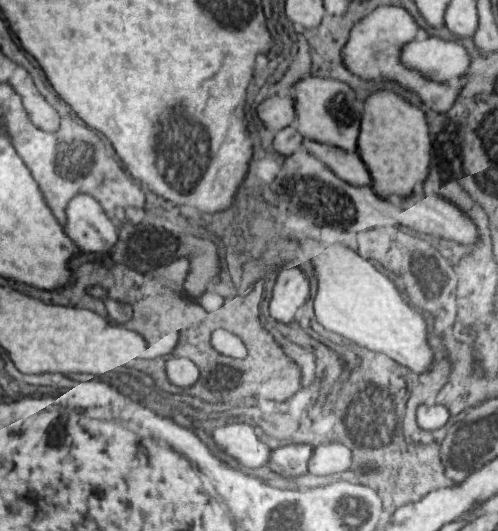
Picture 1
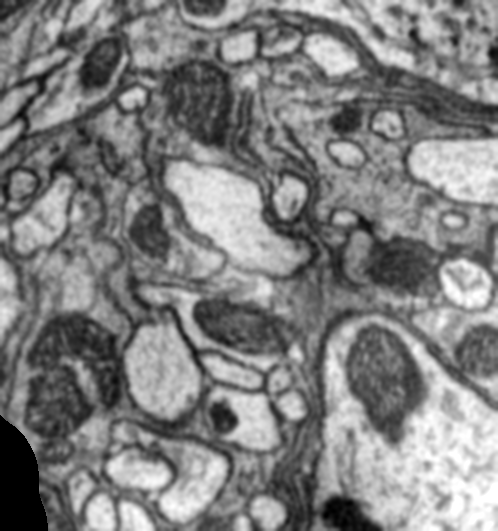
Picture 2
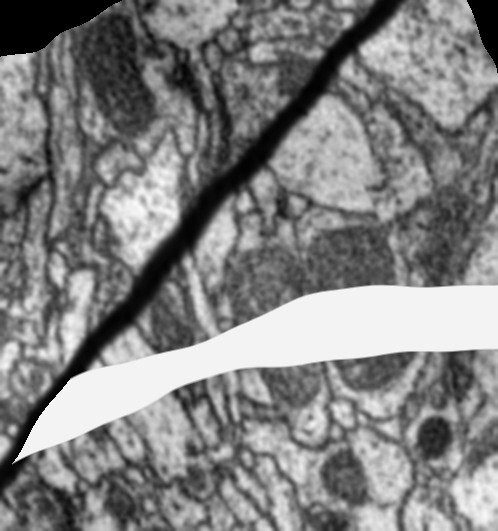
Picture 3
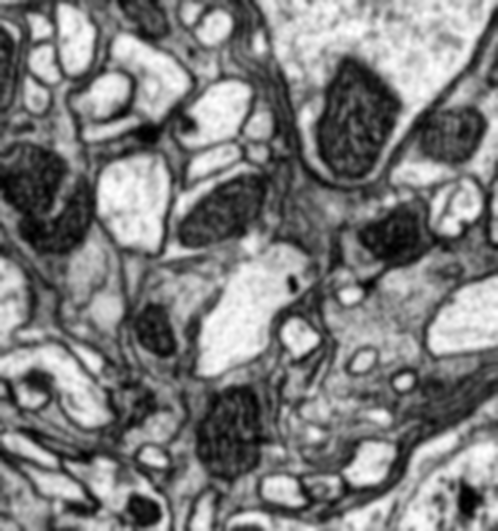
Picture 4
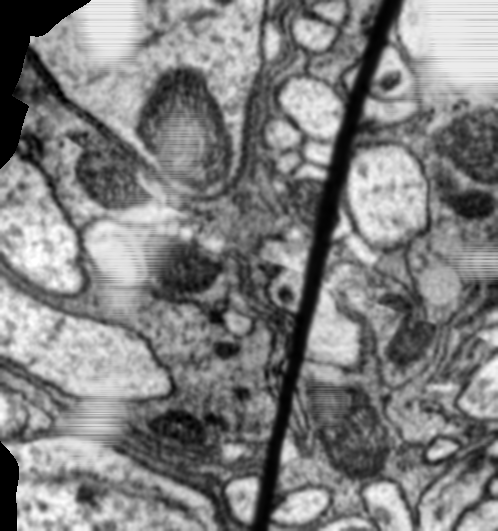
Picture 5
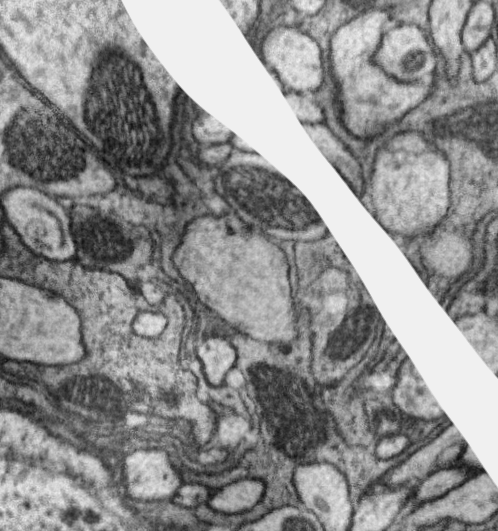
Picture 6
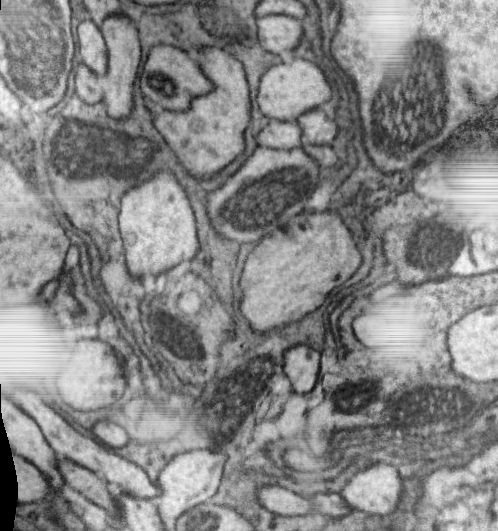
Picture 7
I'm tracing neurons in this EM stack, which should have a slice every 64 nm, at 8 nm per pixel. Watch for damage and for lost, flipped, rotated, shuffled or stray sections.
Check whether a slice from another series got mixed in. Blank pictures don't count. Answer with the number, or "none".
3

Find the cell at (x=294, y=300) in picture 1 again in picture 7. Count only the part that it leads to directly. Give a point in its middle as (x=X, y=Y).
(x=300, y=364)

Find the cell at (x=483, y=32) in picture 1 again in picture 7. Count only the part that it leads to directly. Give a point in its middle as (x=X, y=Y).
(x=87, y=90)

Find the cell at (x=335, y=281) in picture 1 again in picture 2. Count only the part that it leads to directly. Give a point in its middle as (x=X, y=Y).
(x=226, y=207)

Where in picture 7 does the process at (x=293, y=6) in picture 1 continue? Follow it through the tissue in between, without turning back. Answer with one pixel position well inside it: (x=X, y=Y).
(x=276, y=35)

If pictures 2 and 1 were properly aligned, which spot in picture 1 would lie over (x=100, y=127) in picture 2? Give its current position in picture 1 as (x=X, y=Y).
(x=470, y=390)

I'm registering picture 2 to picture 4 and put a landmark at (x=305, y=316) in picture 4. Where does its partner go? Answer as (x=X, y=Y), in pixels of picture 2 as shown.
(x=302, y=207)

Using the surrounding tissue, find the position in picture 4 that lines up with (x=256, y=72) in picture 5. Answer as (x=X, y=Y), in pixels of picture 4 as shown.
(x=283, y=61)

